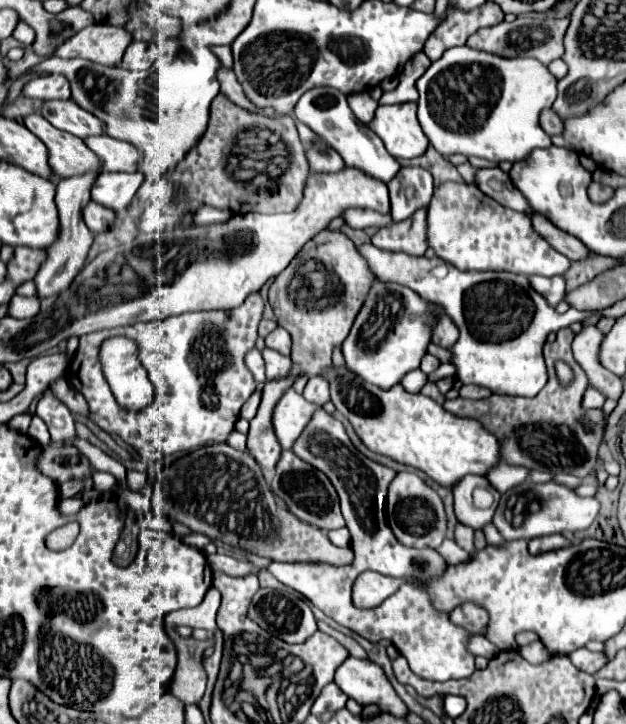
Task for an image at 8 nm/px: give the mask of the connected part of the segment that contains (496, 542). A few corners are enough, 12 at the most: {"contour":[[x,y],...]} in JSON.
{"contour":[[494,524],[484,528],[490,546],[504,546],[506,540],[500,536]]}

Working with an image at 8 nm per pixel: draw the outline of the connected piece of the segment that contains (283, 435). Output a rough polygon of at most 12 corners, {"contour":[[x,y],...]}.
{"contour":[[286,390],[272,416],[276,438],[288,450],[318,406]]}

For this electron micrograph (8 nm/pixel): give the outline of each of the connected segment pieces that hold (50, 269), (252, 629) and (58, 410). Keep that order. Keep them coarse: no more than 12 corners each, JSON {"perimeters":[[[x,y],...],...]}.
{"perimeters":[[[92,174],[56,184],[60,236],[34,276],[36,296],[66,290],[94,234],[80,218]],[[214,572],[222,594],[218,626],[224,638],[244,632],[268,638],[248,618],[258,576],[232,578]],[[48,388],[36,406],[52,446],[72,446],[78,438],[74,416]]]}

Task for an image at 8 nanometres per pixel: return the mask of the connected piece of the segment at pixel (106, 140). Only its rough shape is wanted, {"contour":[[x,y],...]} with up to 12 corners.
{"contour":[[110,136],[84,140],[108,172],[140,168],[140,150]]}

